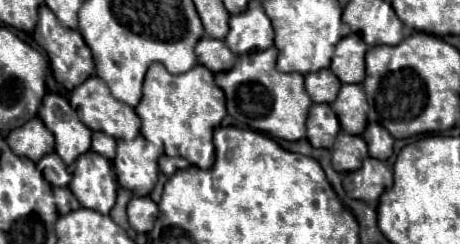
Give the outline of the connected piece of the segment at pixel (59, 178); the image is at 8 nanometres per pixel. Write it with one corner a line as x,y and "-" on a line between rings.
49,153
45,155
45,159
41,159
37,163
37,167
41,169
43,177
53,185
53,187
67,187
71,181
71,175
67,173
67,165
61,161
61,157
57,153

